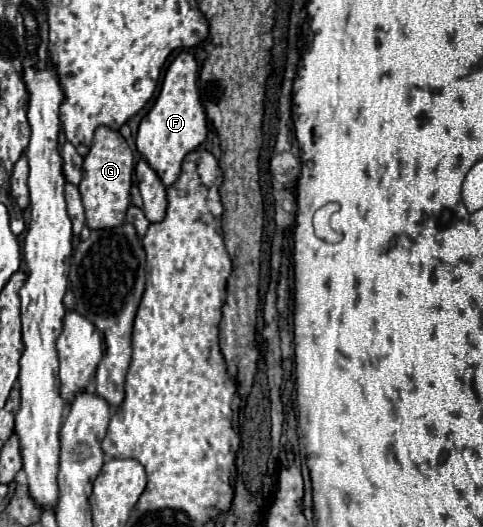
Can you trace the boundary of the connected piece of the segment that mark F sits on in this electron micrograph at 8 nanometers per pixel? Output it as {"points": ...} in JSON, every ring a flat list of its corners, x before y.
{"points":[[181,51,169,63,159,97,139,123,135,139,137,151,157,171,165,187,169,187,177,181,185,155,191,153,195,147,199,147,205,141,205,137,207,137,207,119,197,91,197,61,191,53]]}

